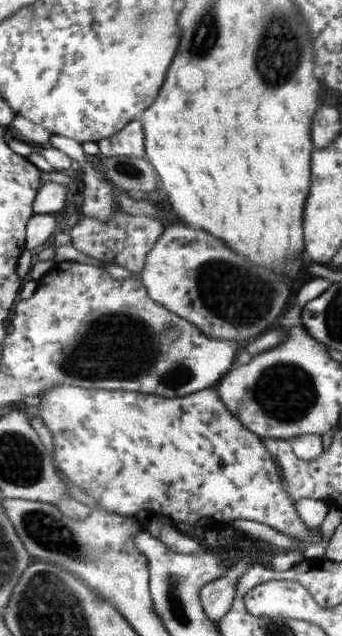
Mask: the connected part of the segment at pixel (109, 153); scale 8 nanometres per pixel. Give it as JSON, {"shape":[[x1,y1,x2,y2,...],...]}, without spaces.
{"shape":[[139,120,128,122,117,134,96,142,101,154,107,157,126,156,149,160,145,157,144,132]]}

